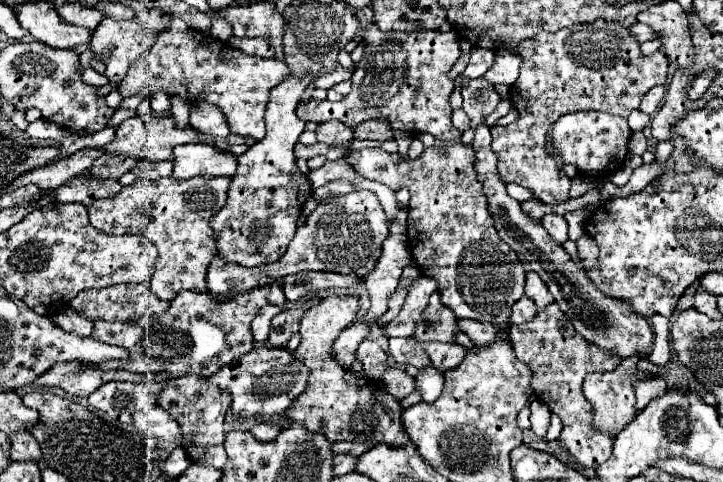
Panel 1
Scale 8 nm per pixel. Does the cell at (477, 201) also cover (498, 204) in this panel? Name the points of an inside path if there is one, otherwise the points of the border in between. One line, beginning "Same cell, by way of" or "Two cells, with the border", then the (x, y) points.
Two cells, with the border (476, 162), (477, 176), (483, 185), (485, 196), (488, 196), (489, 212), (493, 217), (495, 228), (501, 240), (507, 243)

